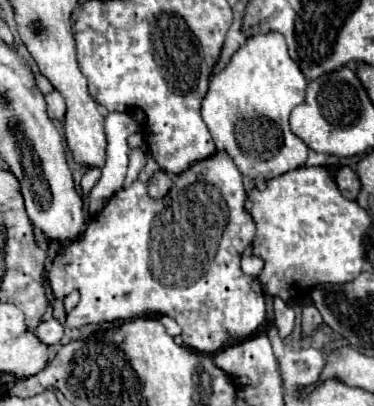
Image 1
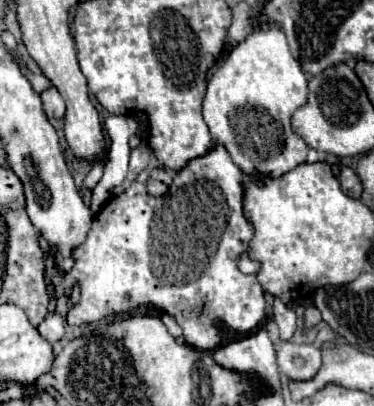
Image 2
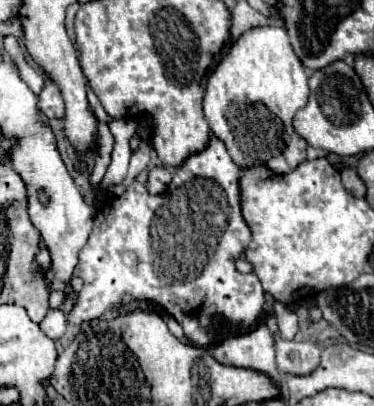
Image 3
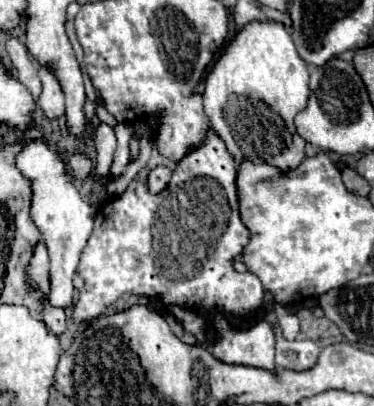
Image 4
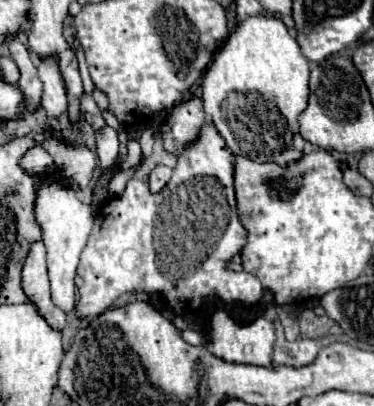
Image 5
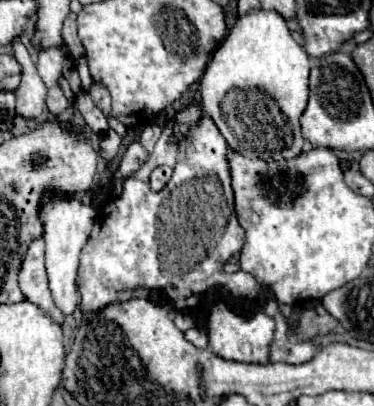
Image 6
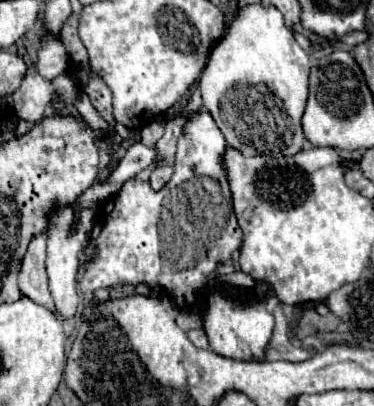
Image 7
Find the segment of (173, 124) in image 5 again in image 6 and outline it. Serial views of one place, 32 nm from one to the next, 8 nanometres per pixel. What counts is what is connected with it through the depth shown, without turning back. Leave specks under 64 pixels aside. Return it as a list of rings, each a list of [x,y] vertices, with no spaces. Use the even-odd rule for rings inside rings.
[[[186,106],[184,110],[180,110],[178,114],[176,114],[176,122],[178,122],[178,136],[186,136],[186,132],[188,132],[188,128],[198,120],[202,116],[202,110],[200,110],[200,106]]]

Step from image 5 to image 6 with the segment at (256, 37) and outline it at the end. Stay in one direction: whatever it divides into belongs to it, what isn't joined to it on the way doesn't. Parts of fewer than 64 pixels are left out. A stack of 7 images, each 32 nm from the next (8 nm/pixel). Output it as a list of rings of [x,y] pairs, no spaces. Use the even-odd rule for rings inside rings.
[[[254,8],[240,16],[212,52],[200,80],[202,108],[216,122],[228,146],[244,156],[294,158],[302,152],[300,116],[308,102],[310,58],[292,38],[276,10]],[[236,90],[262,92],[236,92]]]

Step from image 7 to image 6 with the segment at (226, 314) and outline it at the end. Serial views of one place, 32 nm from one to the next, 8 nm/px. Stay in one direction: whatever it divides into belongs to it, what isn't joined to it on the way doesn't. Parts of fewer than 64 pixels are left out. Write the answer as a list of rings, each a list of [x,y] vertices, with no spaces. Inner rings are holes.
[[[216,300],[206,318],[206,330],[210,340],[210,350],[226,360],[236,362],[268,362],[268,346],[274,336],[274,320],[264,312],[264,308],[254,308],[248,314],[232,310],[224,300]]]

